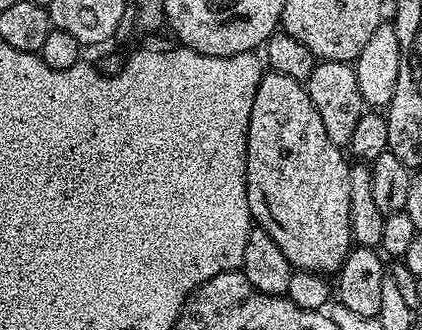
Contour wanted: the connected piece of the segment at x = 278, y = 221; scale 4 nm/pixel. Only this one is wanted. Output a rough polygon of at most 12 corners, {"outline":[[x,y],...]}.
{"outline":[[261,77],[246,196],[295,269],[354,245],[352,166],[305,83]]}

